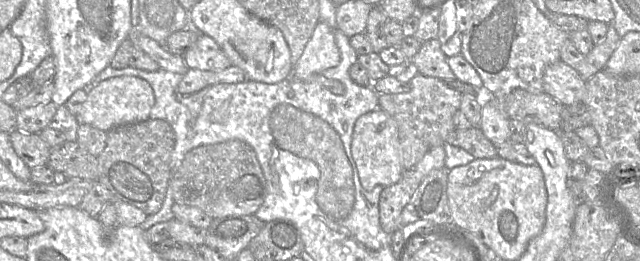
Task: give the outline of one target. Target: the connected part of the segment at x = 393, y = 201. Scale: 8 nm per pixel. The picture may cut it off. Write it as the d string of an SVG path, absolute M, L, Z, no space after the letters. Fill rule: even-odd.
M414 168L404 170L401 179L383 189L380 194L381 228L388 234L400 229L400 215L410 202L424 176Z

